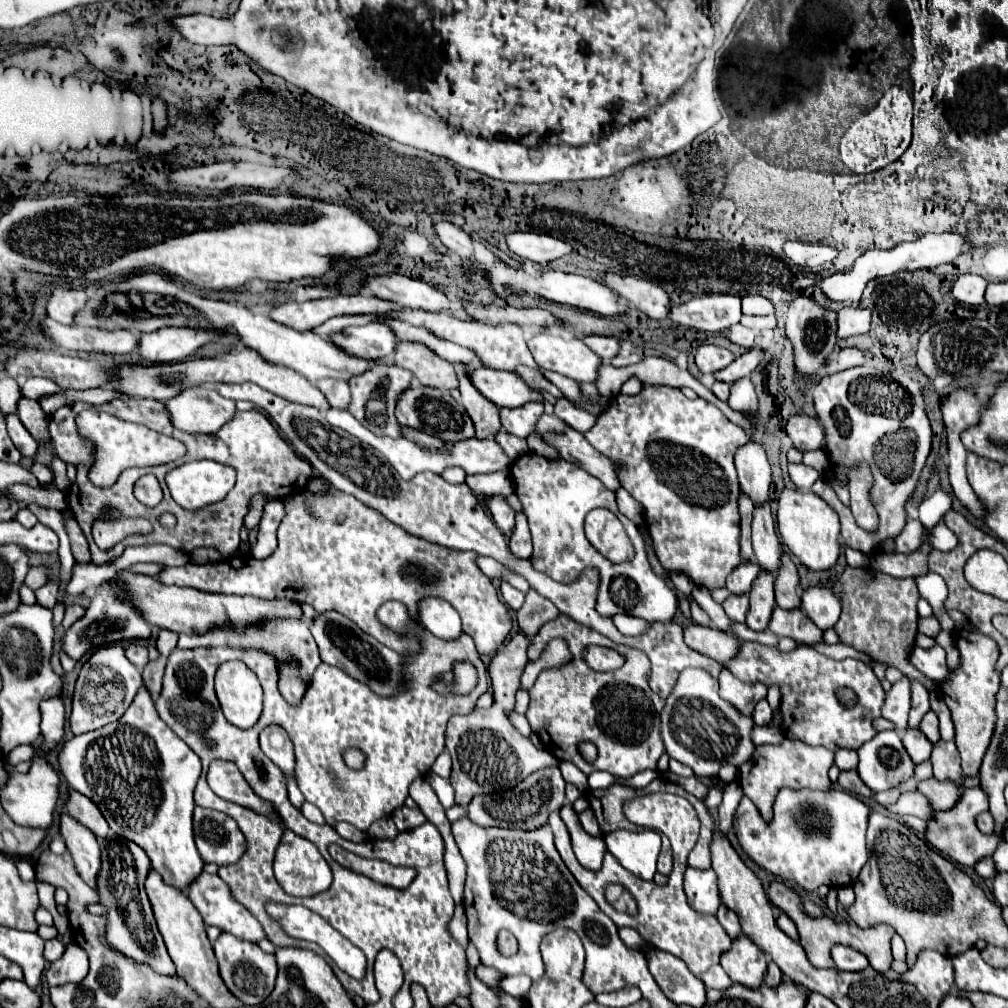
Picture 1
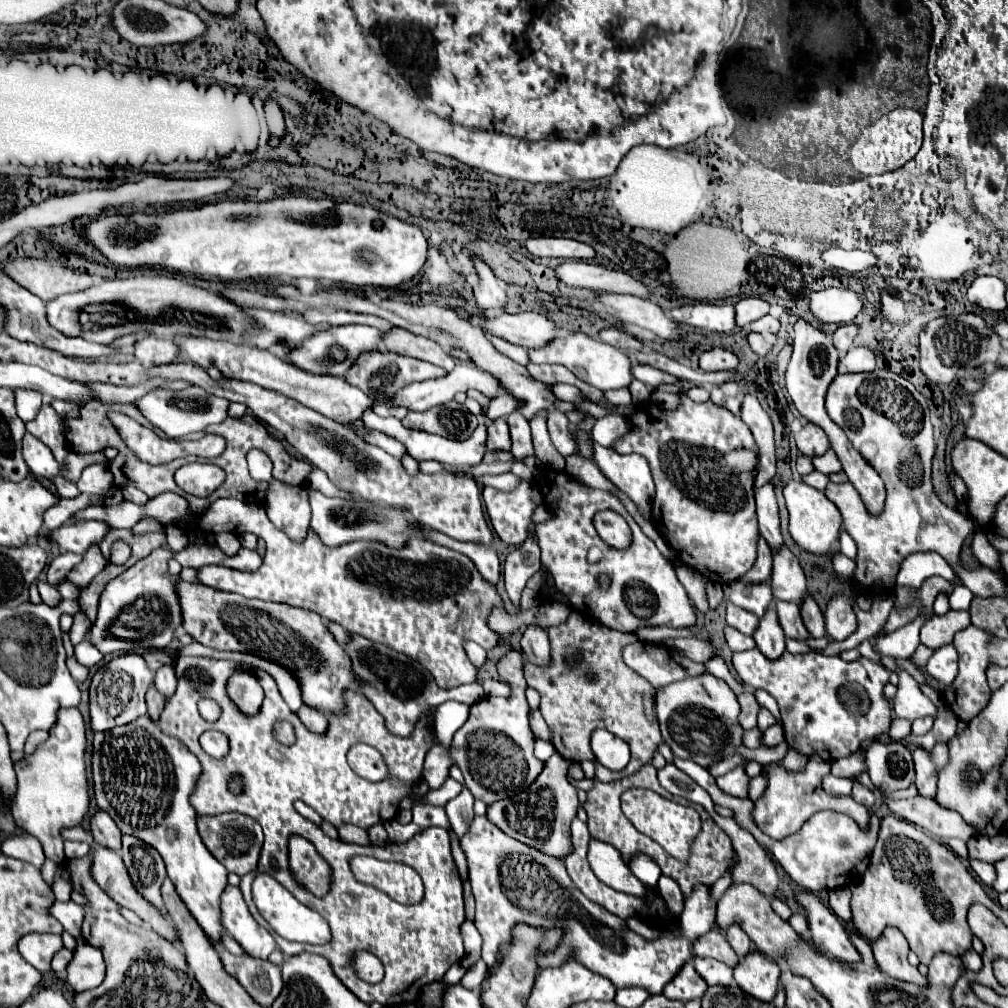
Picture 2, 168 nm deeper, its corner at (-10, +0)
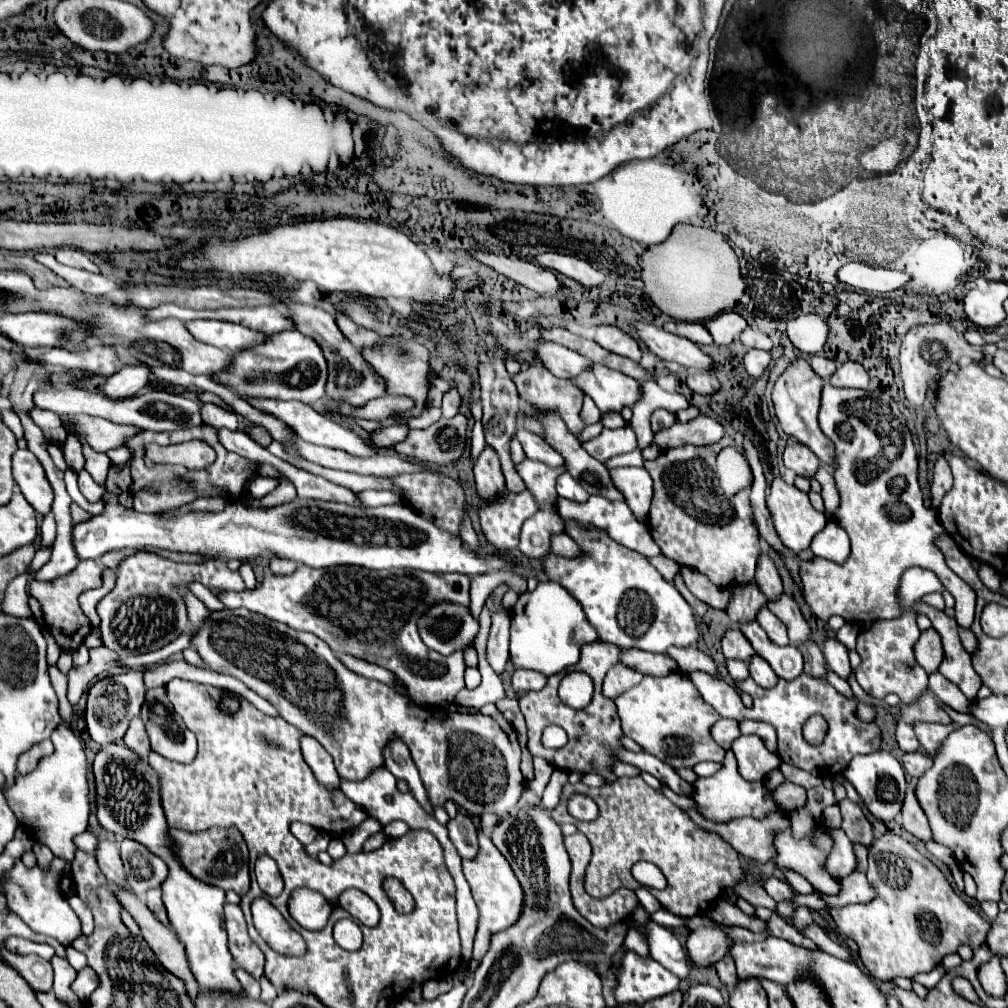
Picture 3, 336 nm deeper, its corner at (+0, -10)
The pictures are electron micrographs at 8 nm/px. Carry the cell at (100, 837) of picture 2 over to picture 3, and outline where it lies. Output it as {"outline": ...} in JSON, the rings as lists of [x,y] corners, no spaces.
{"outline":[[[100,840],[94,856],[96,856],[96,862],[98,862],[102,874],[108,878],[108,882],[112,882],[112,884],[116,884],[116,886],[128,886],[128,884],[124,882],[124,870],[122,870],[120,852],[118,852],[118,848],[114,846],[114,842]]]}

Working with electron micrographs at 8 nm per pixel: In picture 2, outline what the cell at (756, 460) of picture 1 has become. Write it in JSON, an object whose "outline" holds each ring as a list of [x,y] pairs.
{"outline":[[[766,484],[756,490],[756,508],[758,508],[760,534],[768,542],[770,550],[778,552],[784,546],[784,540],[780,534],[780,518],[778,518],[778,506],[772,484]]]}

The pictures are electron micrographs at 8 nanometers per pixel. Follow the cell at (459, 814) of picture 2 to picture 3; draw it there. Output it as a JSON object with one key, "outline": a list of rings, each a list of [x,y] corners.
{"outline":[[[458,812],[454,818],[448,820],[446,828],[448,828],[448,836],[450,836],[452,844],[456,846],[458,854],[464,858],[472,858],[478,850],[476,826],[474,826],[472,816],[466,812]]]}

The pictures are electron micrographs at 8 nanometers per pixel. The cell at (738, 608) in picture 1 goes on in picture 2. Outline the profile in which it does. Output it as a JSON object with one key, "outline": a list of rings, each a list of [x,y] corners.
{"outline":[[[728,604],[728,608],[726,608],[726,622],[728,622],[728,626],[732,626],[738,632],[748,634],[748,636],[752,636],[754,630],[758,628],[758,618],[752,612],[742,612],[742,608],[738,608],[734,604]]]}

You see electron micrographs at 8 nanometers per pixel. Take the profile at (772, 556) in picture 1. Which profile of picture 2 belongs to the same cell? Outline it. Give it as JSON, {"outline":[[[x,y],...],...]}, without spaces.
{"outline":[[[786,546],[782,548],[782,552],[774,552],[772,556],[774,556],[774,568],[770,578],[770,588],[774,598],[802,604],[808,592],[806,592],[806,576],[796,556]]]}

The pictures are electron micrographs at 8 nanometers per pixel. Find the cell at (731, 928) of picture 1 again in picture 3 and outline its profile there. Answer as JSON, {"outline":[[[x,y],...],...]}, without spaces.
{"outline":[[[726,954],[722,960],[716,962],[716,970],[718,970],[720,980],[722,980],[728,988],[734,988],[734,986],[736,986],[738,976],[736,976],[736,966],[734,966],[734,960],[732,960],[730,954]]]}

